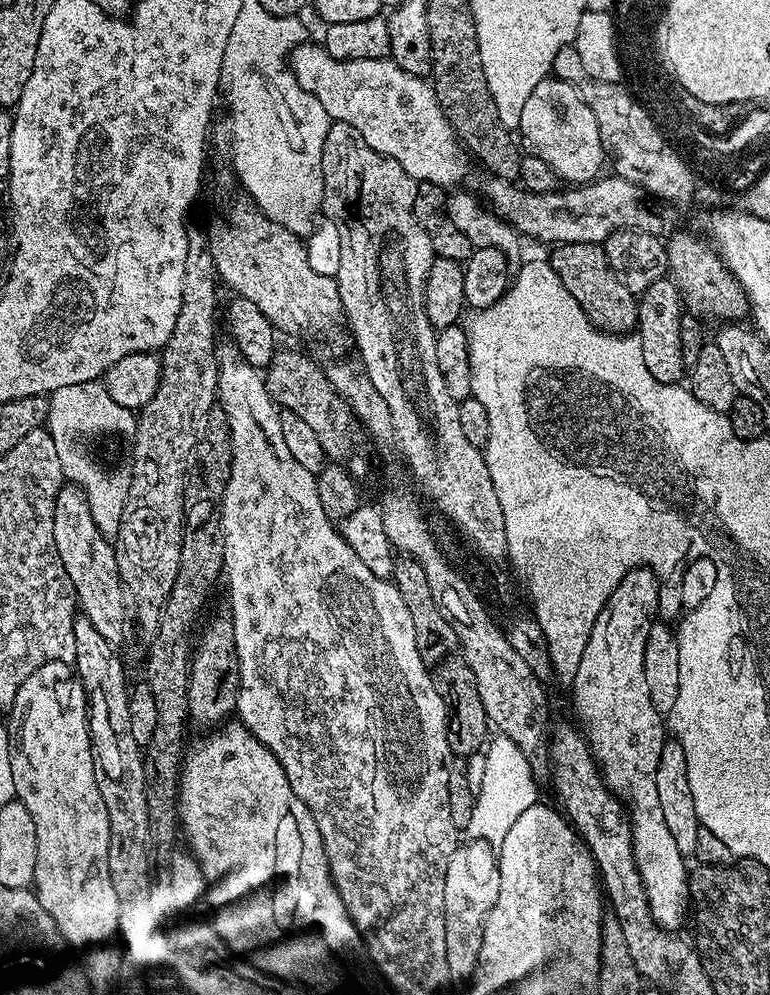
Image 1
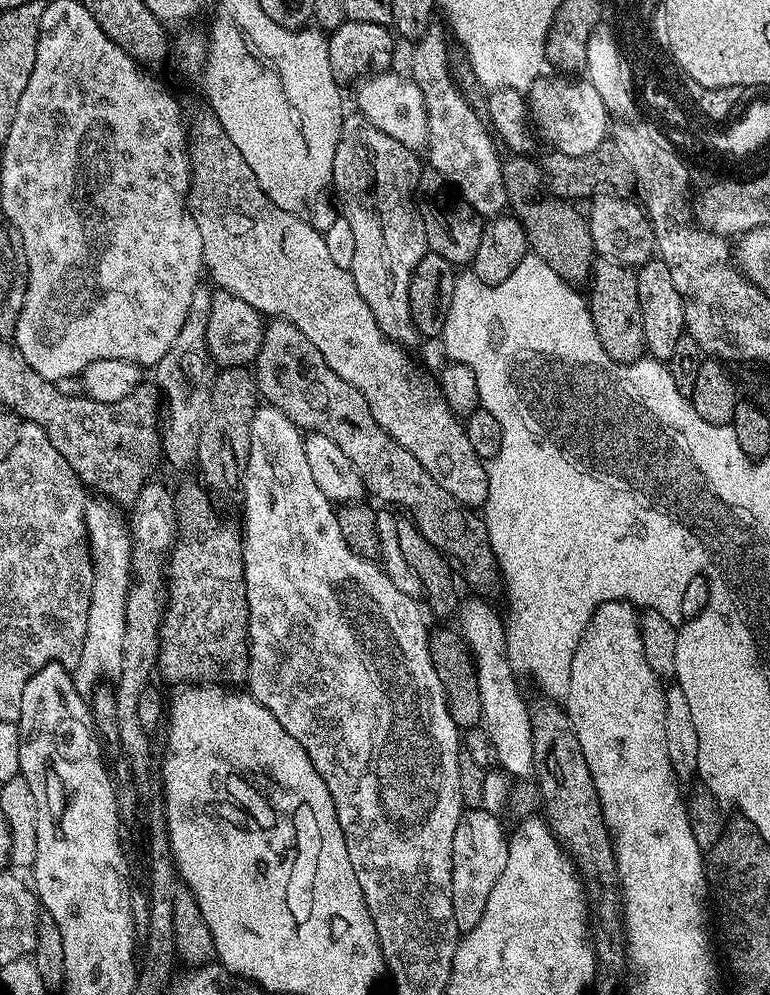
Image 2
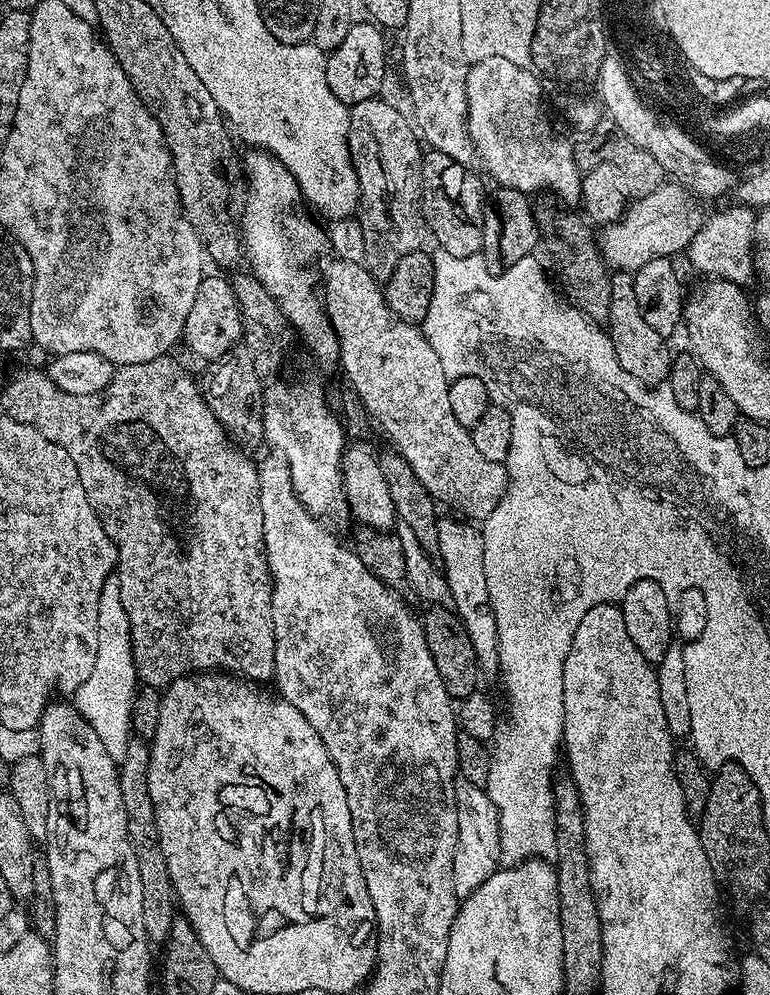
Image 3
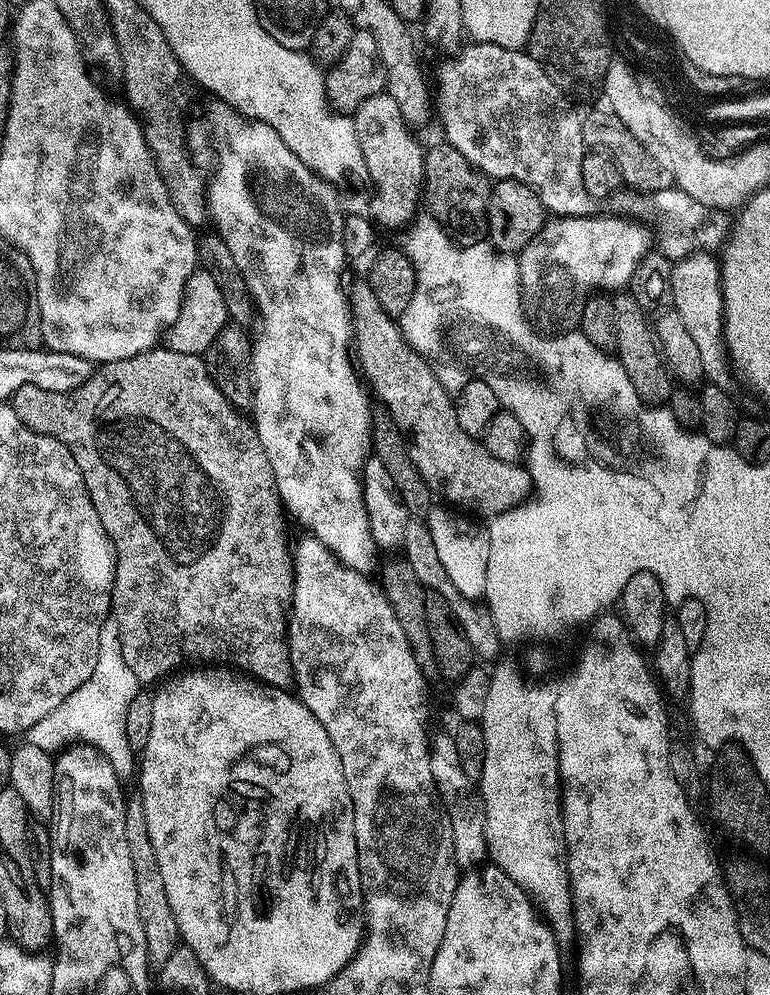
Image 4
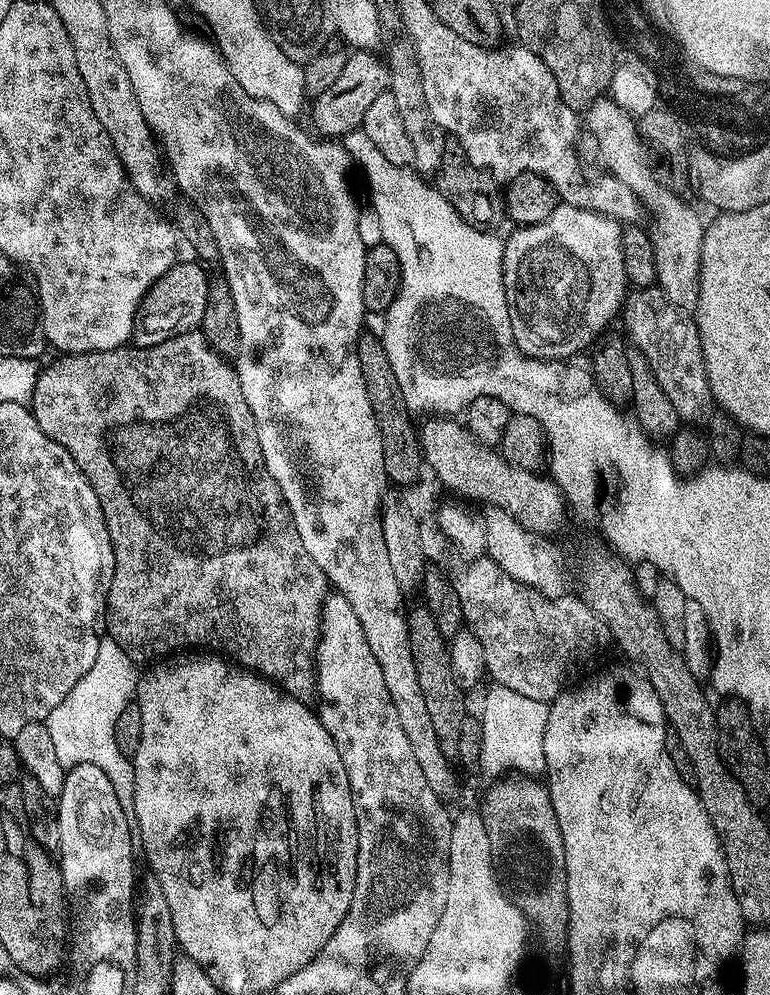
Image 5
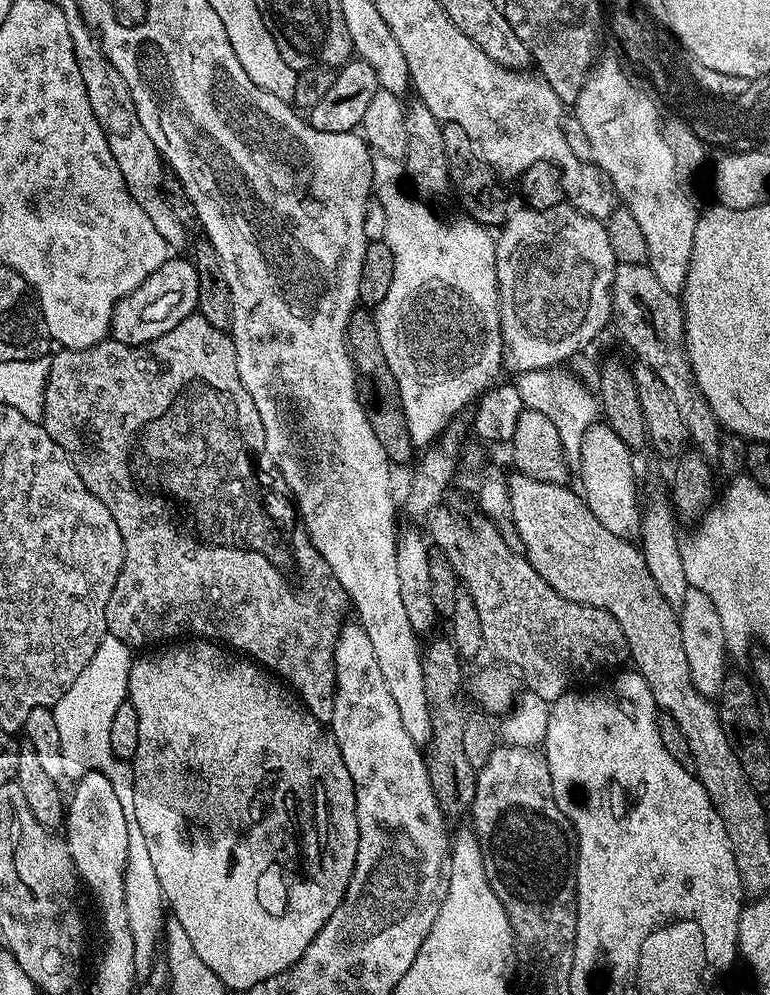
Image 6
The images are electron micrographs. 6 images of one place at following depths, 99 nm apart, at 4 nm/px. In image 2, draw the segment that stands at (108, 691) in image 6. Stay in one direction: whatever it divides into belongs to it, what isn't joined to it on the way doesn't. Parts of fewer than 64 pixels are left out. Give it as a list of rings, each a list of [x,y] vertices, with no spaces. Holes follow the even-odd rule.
[[[107,498],[92,499],[84,505],[86,544],[94,567],[94,575],[90,581],[90,614],[86,618],[86,642],[82,646],[82,658],[74,669],[76,688],[85,694],[91,693],[91,688],[103,676],[115,678],[119,674],[122,638],[125,637],[128,587],[132,583],[132,542],[129,532],[121,527],[121,515],[117,505]]]

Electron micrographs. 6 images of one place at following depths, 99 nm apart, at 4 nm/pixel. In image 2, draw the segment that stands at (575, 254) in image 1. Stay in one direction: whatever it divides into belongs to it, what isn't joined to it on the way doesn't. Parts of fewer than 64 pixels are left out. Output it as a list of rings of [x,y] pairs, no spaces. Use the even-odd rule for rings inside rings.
[[[597,259],[592,266],[590,285],[592,289],[586,292],[588,301],[588,313],[592,316],[594,330],[612,360],[617,360],[619,364],[631,364],[632,361],[641,359],[645,355],[644,347],[644,323],[642,322],[642,310],[638,306],[638,282],[636,272],[631,268],[626,268],[622,264],[616,264],[613,260]]]

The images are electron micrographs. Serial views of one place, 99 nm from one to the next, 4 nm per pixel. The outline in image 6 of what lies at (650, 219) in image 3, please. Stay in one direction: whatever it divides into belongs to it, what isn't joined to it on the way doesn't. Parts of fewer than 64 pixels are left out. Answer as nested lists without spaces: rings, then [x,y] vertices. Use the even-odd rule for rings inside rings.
[[[562,202],[553,208],[538,210],[527,206],[509,211],[508,219],[499,229],[496,241],[496,285],[500,295],[500,333],[504,339],[504,355],[507,367],[512,367],[516,374],[522,372],[538,372],[563,365],[563,360],[571,358],[575,352],[580,352],[604,327],[609,327],[612,320],[612,283],[618,263],[614,250],[610,250],[610,238],[606,238],[606,230],[603,223],[595,216],[585,216],[583,212],[577,212],[575,208]]]

